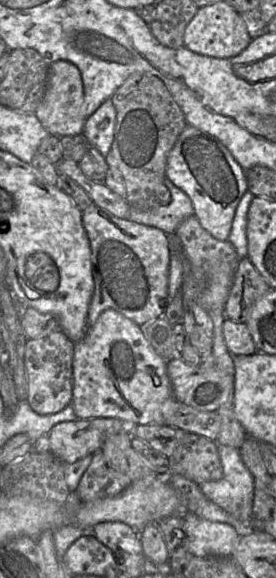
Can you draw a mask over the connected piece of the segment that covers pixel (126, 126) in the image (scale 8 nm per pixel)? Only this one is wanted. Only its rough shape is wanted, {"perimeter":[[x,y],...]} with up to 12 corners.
{"perimeter":[[135,72],[108,99],[105,160],[130,207],[167,206],[167,159],[187,123],[164,83]]}

